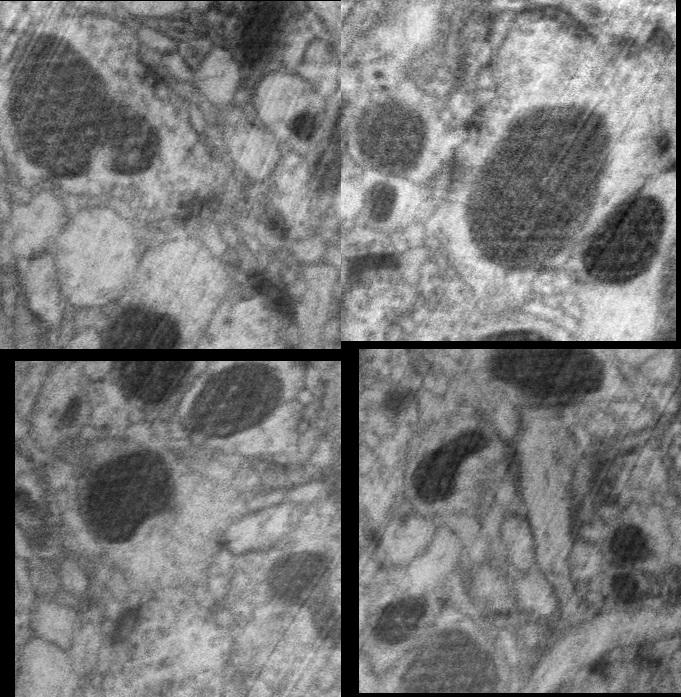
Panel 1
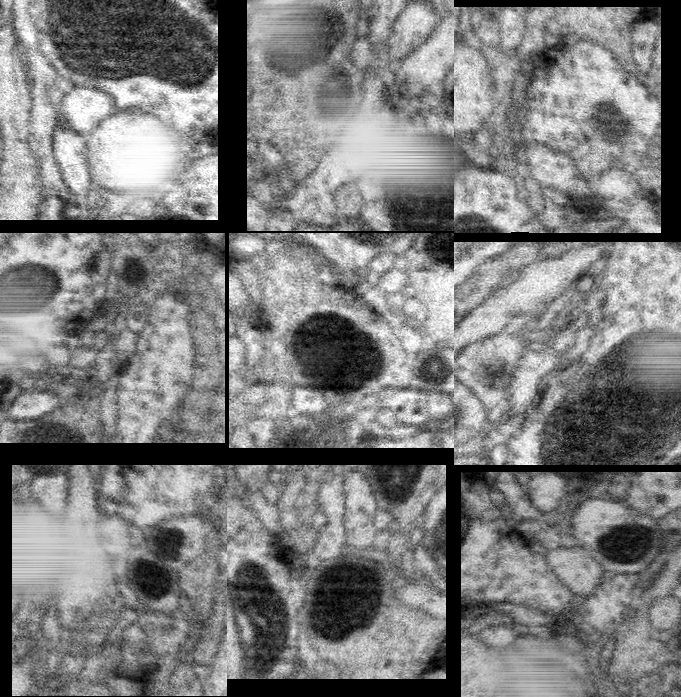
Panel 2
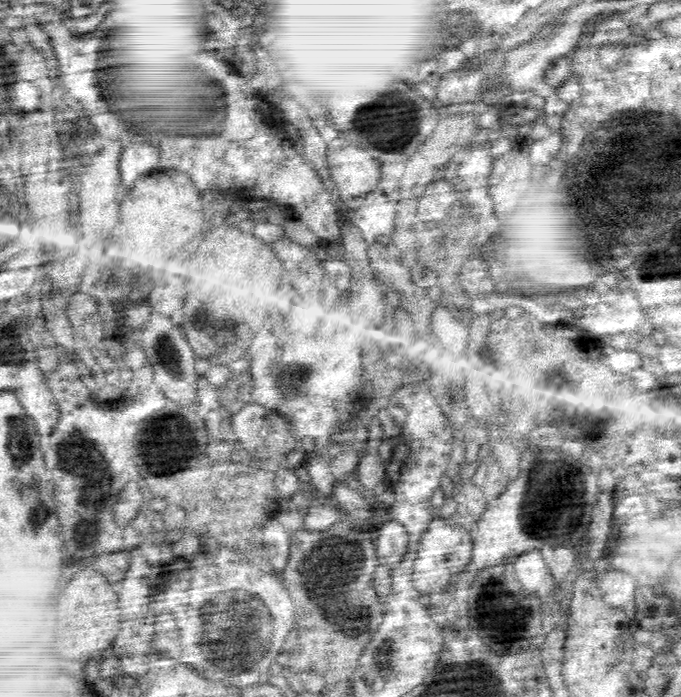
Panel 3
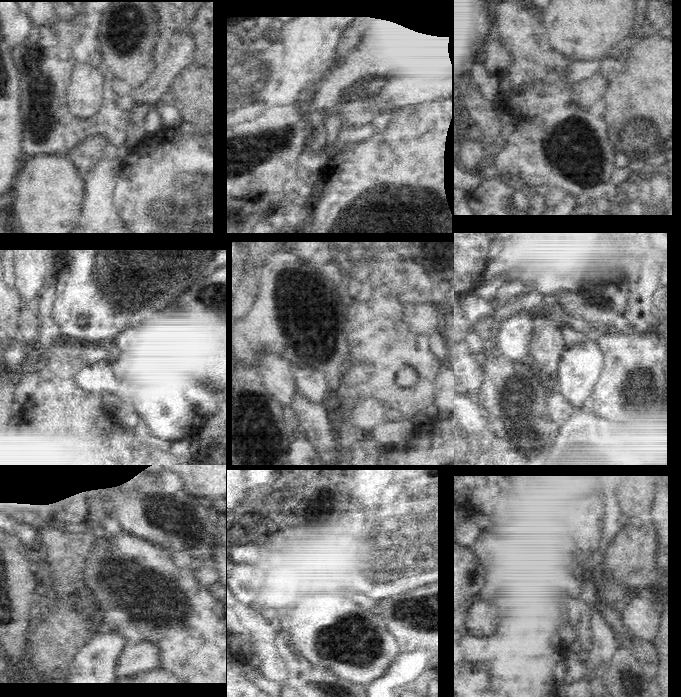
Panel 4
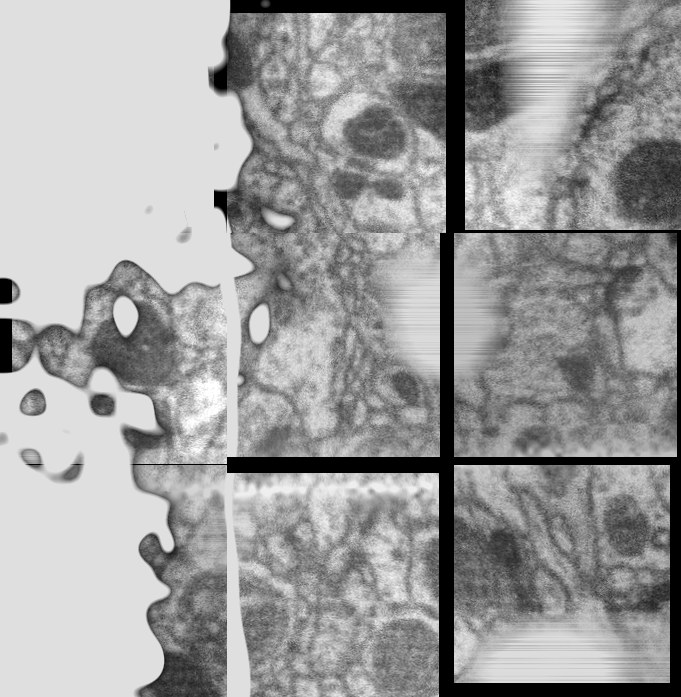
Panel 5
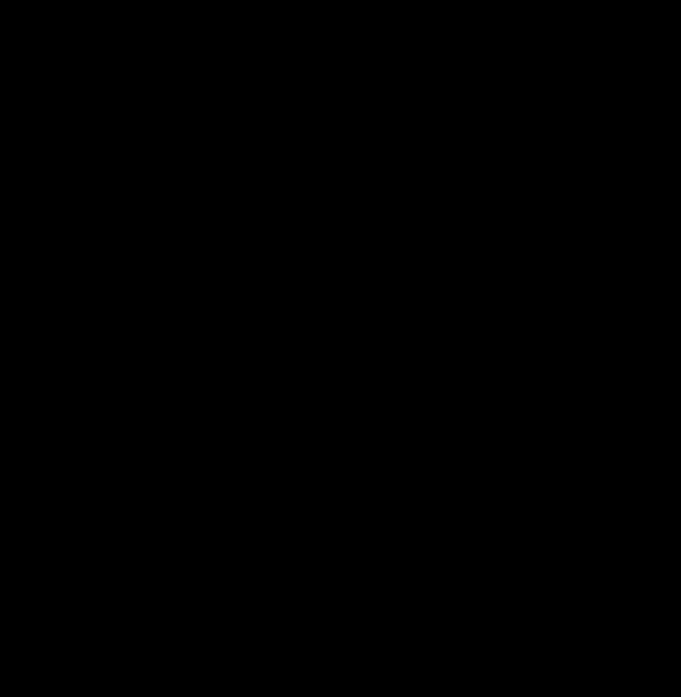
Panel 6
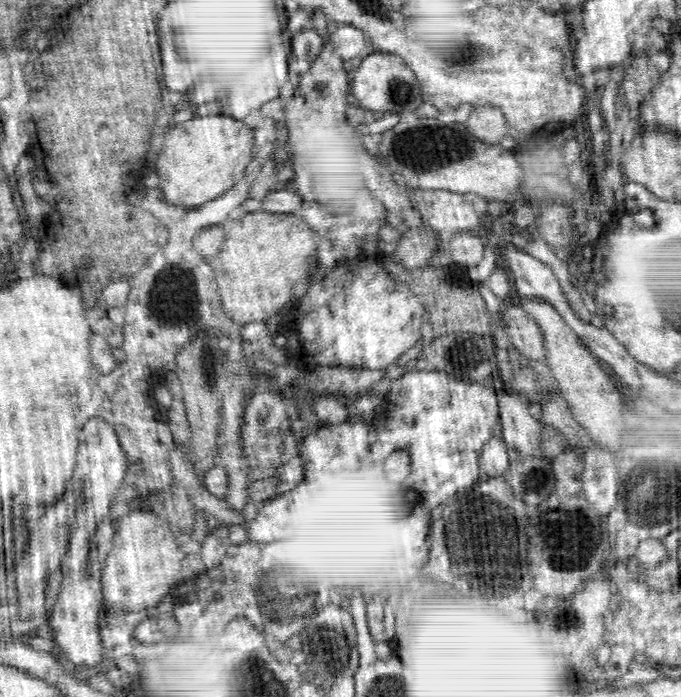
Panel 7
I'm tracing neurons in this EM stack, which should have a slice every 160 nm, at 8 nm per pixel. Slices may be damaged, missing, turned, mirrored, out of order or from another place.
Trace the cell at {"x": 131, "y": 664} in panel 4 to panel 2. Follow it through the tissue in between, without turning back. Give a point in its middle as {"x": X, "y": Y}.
{"x": 85, "y": 108}

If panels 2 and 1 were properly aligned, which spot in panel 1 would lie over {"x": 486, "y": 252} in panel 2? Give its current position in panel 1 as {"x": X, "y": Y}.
{"x": 362, "y": 26}

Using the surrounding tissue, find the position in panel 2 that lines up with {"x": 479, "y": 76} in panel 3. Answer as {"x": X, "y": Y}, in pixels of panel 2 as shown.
{"x": 504, "y": 287}

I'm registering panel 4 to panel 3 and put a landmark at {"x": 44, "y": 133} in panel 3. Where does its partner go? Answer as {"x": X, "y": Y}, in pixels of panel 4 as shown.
{"x": 26, "y": 644}

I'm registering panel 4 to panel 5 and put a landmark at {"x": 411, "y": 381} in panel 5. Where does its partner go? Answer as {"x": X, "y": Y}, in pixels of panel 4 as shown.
{"x": 632, "y": 681}

